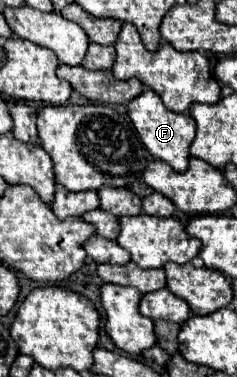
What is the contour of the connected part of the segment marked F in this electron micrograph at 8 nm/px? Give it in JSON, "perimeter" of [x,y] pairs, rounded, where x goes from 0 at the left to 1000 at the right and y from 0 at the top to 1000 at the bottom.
{"perimeter":[[[608,239],[591,255],[574,255],[574,265],[557,265],[540,276],[540,308],[574,340],[574,350],[591,355],[591,371],[608,377],[608,387],[624,393],[624,403],[667,419],[692,424],[700,435],[717,435],[743,456],[776,456],[793,440],[793,393],[802,377],[819,371],[819,350],[827,350],[827,324],[793,297],[743,302],[709,286],[692,286],[675,255],[658,255],[658,244],[641,239]]]}

